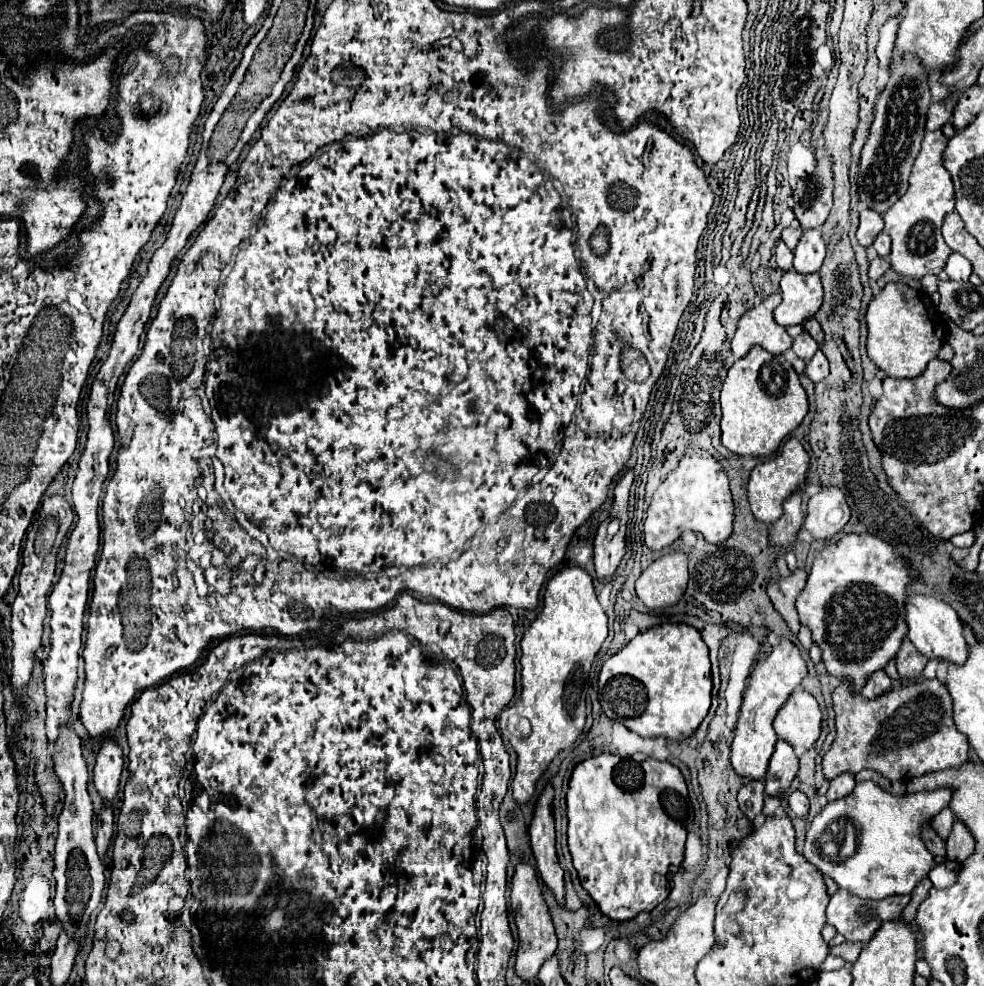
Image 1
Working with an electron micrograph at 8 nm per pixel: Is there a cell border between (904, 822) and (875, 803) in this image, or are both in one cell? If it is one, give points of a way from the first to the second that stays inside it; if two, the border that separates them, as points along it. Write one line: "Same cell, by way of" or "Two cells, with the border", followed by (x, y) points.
Same cell, by way of (885, 819)

